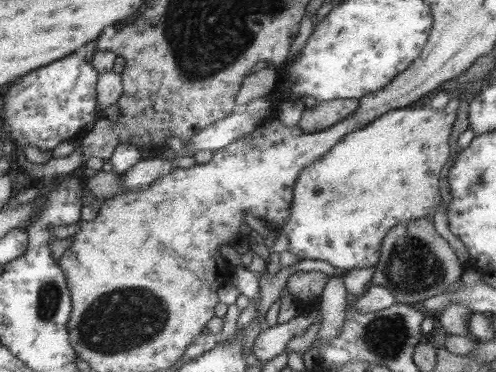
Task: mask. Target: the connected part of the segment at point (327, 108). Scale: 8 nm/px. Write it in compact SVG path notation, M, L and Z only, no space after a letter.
M336 99L319 101L313 108L306 108L298 126L308 133L319 133L336 125L350 116L358 108L359 99Z

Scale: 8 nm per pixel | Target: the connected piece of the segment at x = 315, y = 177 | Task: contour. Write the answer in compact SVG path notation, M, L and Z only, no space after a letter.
M458 98L450 100L444 110L431 109L429 105L418 104L416 107L388 111L382 117L378 117L375 121L372 121L370 125L348 133L346 137L342 138L338 144L331 148L330 152L320 157L318 161L314 161L311 165L308 165L306 169L303 169L295 184L294 205L291 209L291 218L288 219L286 225L278 229L280 233L286 234L288 240L290 240L291 245L288 252L299 257L299 260L312 259L328 262L334 268L342 269L343 272L348 272L351 269L366 269L378 265L382 257L384 238L387 237L391 229L395 229L396 226L408 223L409 221L424 219L428 215L434 215L438 207L440 207L440 203L443 203L442 198L440 198L440 172L442 172L446 160L450 158L448 140L450 140L452 124L454 124L456 114L458 114L456 112L458 110L458 102L460 102Z

